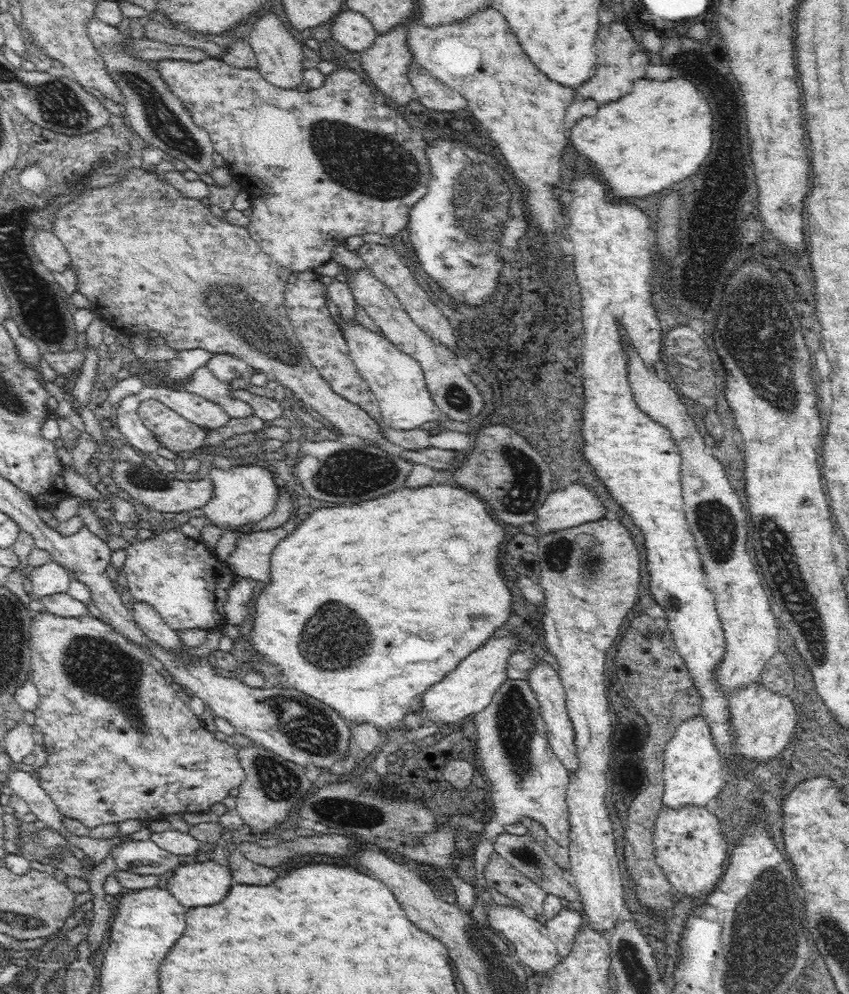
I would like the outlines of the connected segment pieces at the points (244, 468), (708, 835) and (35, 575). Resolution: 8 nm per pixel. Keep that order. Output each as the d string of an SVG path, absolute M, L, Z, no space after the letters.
M253 461L251 464L240 464L230 469L214 467L209 471L208 478L213 484L213 497L203 506L205 516L212 524L230 528L243 524L256 524L274 512L279 501L280 487L275 481L277 474L263 463Z
M664 807L656 819L653 845L658 866L682 898L706 898L723 877L728 842L718 819L706 807Z
M51 561L32 569L29 575L32 592L38 596L50 596L68 592L71 574L57 562Z

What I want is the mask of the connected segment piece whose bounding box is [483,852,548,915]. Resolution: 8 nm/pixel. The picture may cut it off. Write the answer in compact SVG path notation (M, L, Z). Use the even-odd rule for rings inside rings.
M491 854L483 874L487 886L519 901L525 909L532 908L538 915L545 913L544 899L548 895L547 892L523 875L514 863L510 863L501 854Z

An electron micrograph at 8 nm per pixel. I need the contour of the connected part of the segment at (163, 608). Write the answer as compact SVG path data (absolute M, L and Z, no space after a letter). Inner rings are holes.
M164 532L126 549L124 570L132 596L152 605L174 631L202 627L210 632L225 622L227 589L235 574L224 561L216 560L208 548L202 548L200 542L186 542L183 533Z

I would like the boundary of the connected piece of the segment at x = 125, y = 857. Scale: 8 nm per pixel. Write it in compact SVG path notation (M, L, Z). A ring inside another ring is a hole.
M152 839L123 840L113 845L109 854L116 862L118 871L126 871L140 876L160 876L180 864L180 855L160 848Z

